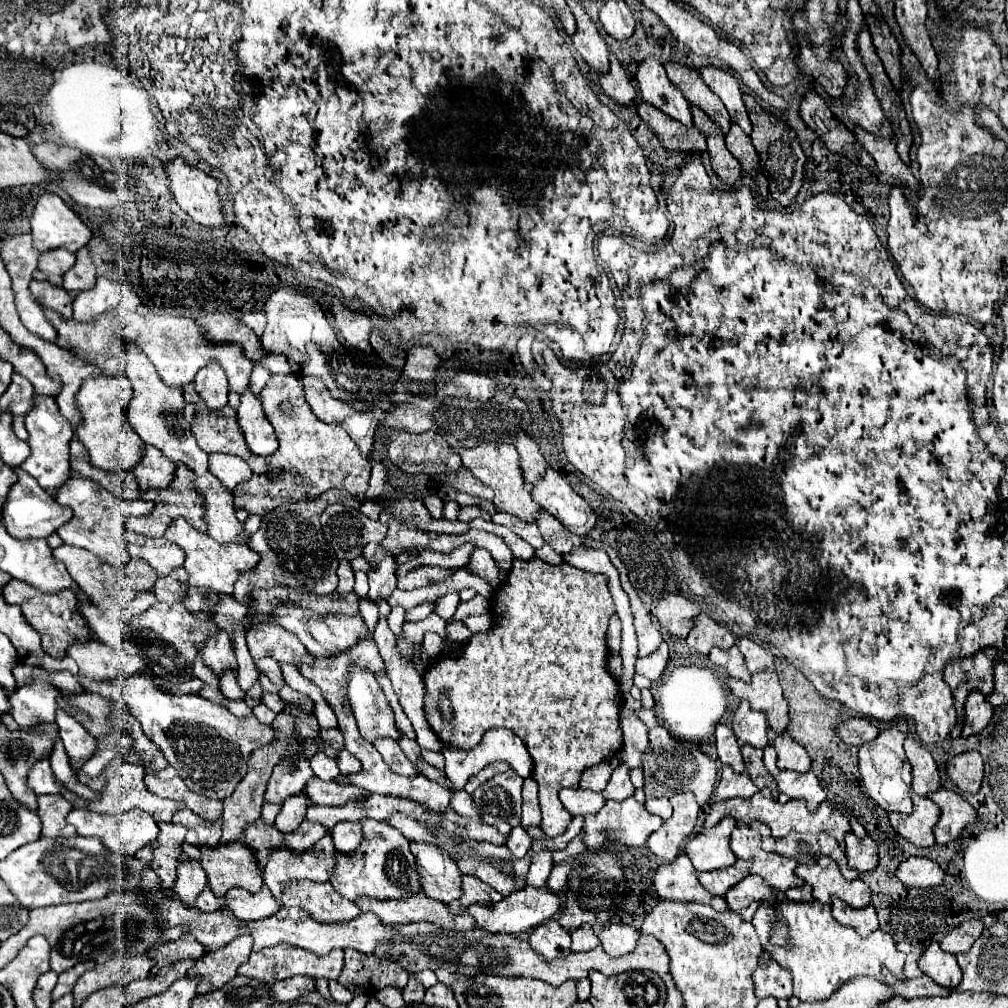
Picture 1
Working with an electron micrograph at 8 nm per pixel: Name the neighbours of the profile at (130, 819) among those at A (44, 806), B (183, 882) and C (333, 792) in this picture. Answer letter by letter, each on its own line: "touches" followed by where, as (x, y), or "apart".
A: touches (70, 822)
B: apart
C: apart

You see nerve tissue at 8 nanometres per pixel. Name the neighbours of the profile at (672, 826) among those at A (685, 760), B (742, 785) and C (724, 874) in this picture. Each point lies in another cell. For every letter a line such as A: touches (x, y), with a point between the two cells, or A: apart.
A: touches (688, 791)
B: apart
C: apart

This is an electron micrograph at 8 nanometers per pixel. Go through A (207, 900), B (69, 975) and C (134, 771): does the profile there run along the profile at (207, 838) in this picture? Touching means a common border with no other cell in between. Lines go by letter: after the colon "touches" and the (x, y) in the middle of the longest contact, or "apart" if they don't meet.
A: apart
B: apart
C: touches (175, 812)

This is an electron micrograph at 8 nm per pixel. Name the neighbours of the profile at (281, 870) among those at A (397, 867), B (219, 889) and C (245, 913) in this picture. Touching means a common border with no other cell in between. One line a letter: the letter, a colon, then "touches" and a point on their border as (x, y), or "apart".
A: touches (333, 865)
B: touches (262, 876)
C: touches (271, 892)

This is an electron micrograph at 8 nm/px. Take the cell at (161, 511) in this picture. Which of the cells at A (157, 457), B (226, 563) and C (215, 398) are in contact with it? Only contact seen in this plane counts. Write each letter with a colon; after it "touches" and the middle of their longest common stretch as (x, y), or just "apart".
A: touches (168, 486)
B: touches (187, 522)
C: apart

